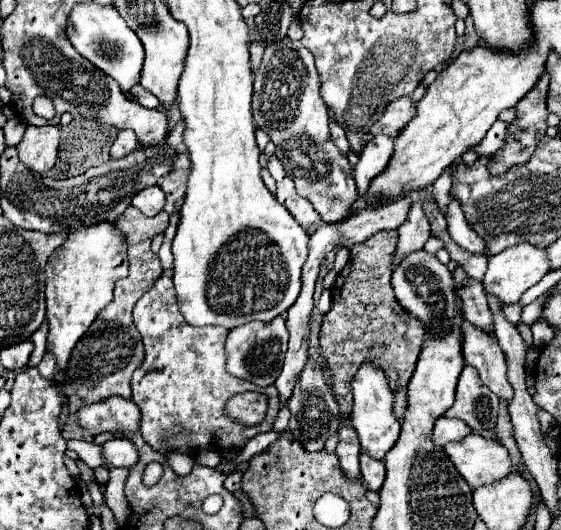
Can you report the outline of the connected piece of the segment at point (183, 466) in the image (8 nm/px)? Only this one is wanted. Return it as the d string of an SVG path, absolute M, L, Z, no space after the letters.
M172 451L167 454L167 462L176 474L188 474L192 470L194 458L188 454Z

